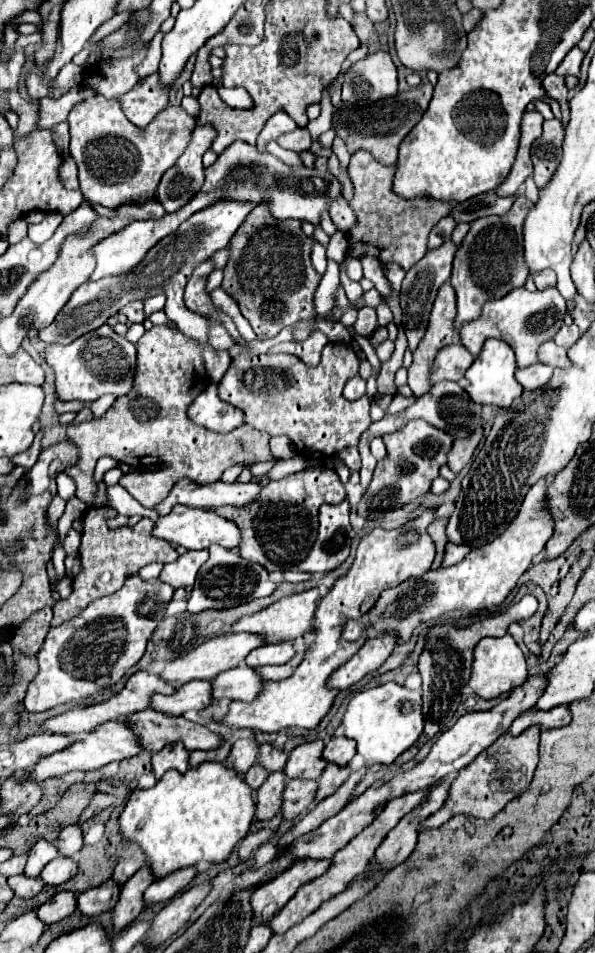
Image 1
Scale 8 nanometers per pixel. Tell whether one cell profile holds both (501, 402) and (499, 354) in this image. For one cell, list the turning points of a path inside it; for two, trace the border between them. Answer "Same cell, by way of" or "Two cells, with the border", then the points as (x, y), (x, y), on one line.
Same cell, by way of (495, 379)

